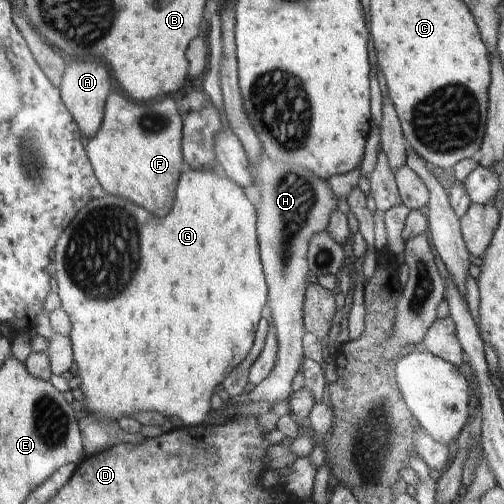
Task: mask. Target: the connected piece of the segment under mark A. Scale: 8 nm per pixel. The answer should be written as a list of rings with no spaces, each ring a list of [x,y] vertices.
[[[72,62],[62,78],[59,91],[62,102],[73,116],[74,122],[87,138],[92,138],[102,126],[103,114],[108,95],[112,92],[112,82],[104,62]]]

